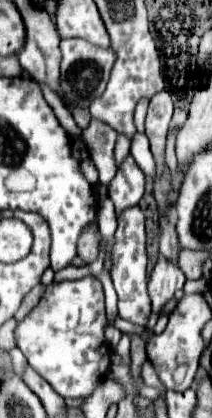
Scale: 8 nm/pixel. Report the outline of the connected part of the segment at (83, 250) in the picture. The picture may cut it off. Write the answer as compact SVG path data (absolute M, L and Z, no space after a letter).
M94 223L90 225L90 231L86 231L86 235L82 235L82 243L78 243L78 255L86 261L92 263L98 255L98 243L94 243Z

